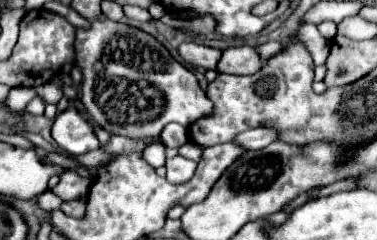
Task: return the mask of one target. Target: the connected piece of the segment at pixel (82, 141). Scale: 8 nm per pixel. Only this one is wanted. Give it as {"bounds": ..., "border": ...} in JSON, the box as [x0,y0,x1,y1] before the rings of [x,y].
{"bounds":[52,106,100,156],"border":[[[68,106],[62,114],[56,116],[52,126],[52,138],[56,140],[60,150],[72,156],[100,148],[94,126],[74,106]]]}

